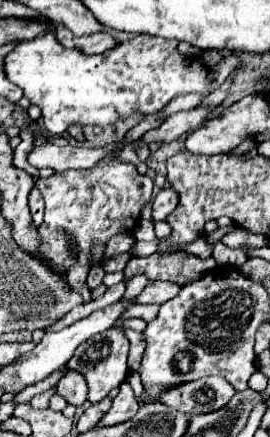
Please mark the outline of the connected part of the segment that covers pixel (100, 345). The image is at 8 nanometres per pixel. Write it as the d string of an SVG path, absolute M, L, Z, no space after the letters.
M112 327L104 333L98 333L96 337L88 339L86 343L82 343L72 359L68 361L68 369L76 371L76 373L82 373L84 379L86 379L86 385L88 385L88 401L92 403L98 403L102 401L114 387L120 387L122 381L126 379L126 373L128 373L128 367L126 367L126 355L128 355L128 339L124 337L122 333L122 327Z

